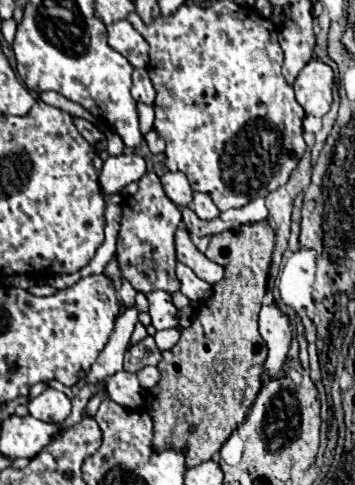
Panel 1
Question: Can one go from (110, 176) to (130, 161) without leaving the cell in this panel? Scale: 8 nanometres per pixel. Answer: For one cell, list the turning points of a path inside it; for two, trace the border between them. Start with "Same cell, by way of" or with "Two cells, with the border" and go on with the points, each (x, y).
Same cell, by way of (119, 164)

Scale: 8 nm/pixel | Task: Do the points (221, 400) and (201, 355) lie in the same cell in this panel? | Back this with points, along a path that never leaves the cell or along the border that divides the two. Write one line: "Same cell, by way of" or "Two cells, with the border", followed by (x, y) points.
Same cell, by way of (214, 389)

